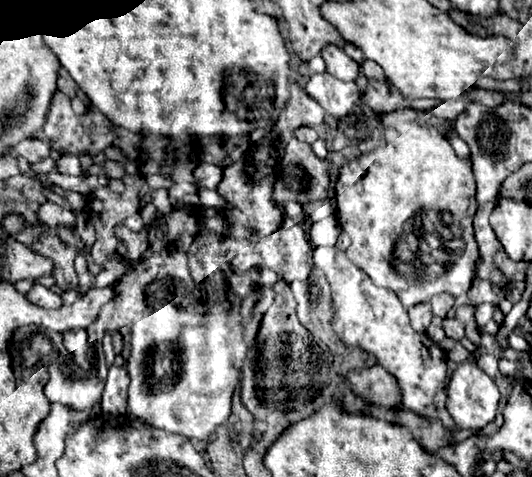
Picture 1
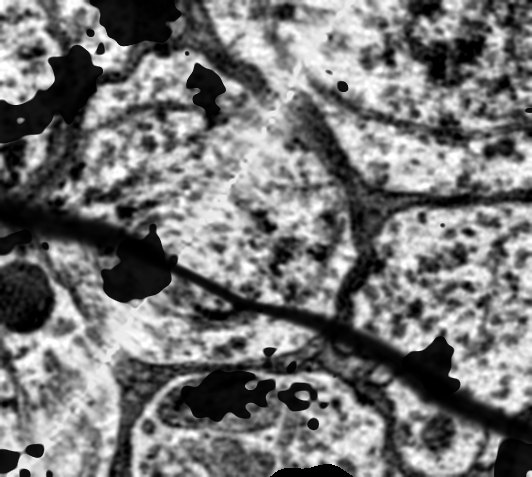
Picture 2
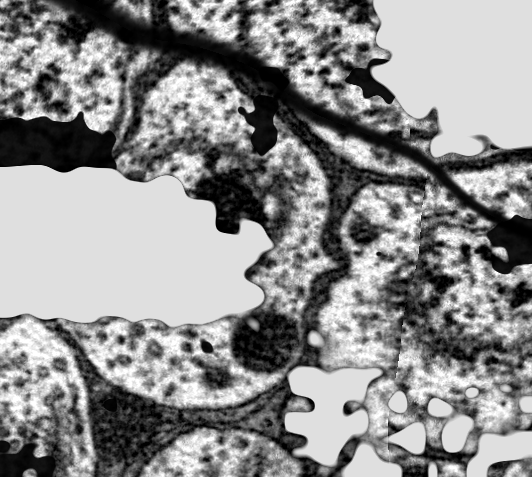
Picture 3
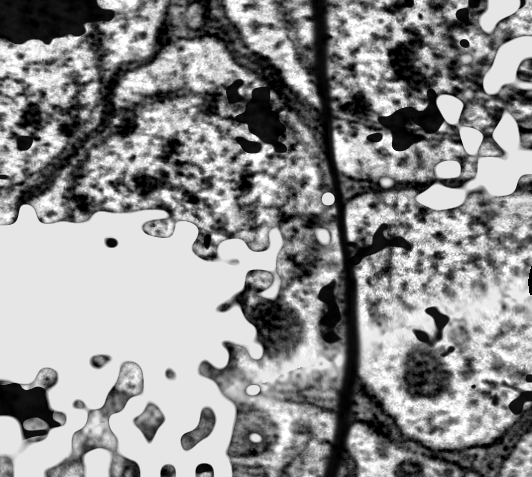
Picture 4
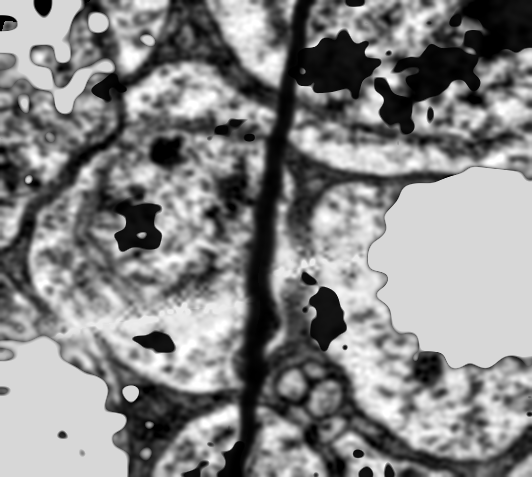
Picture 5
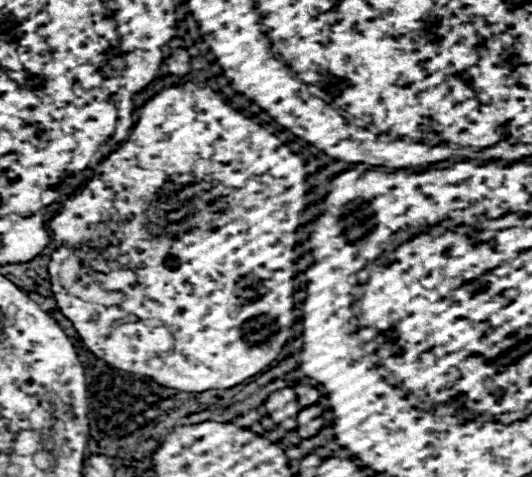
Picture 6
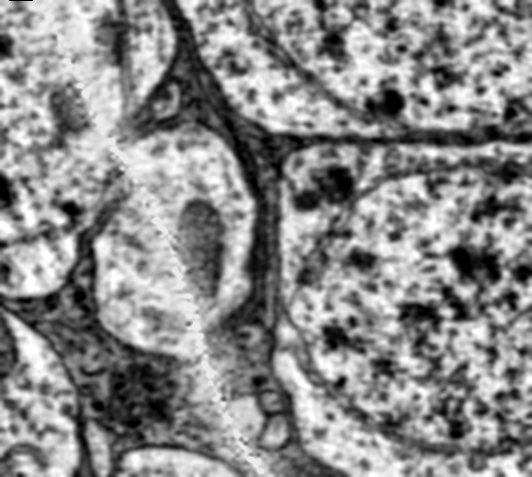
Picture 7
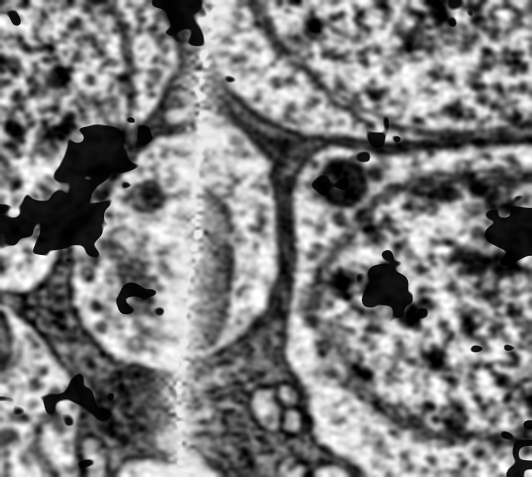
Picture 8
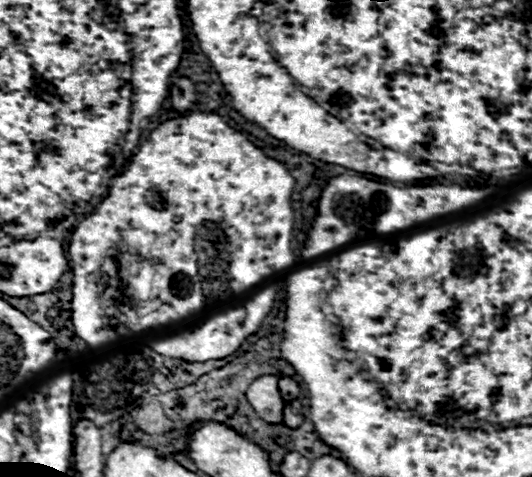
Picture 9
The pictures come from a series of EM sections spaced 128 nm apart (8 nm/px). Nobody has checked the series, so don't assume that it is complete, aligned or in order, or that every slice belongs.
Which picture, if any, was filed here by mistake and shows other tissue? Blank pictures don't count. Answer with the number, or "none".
1

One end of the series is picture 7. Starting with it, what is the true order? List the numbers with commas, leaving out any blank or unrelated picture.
7, 8, 9, 6, 3, 5, 4, 2

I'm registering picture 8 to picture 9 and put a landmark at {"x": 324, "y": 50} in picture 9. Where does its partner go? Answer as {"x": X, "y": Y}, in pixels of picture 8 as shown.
{"x": 319, "y": 25}

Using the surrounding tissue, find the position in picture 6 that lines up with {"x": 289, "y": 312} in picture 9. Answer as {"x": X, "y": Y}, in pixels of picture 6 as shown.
{"x": 298, "y": 330}

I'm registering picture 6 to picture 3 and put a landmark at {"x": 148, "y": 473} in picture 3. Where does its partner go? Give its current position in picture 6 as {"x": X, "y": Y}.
{"x": 145, "y": 457}

